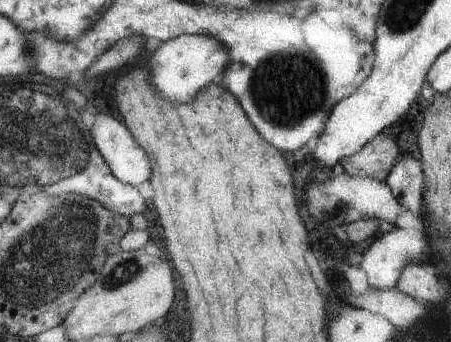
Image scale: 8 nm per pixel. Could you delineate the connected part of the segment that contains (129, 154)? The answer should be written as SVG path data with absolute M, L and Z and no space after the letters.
M85 110L80 111L80 120L83 121L84 125L92 126L96 147L107 162L111 172L123 184L137 187L139 184L143 184L145 180L149 180L149 172L153 172L154 162L138 141L133 140L134 136L131 136L131 132L119 120L115 120L115 118L103 112L98 112L94 116Z

